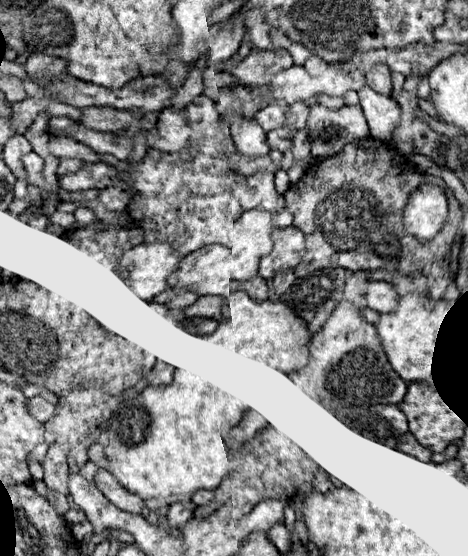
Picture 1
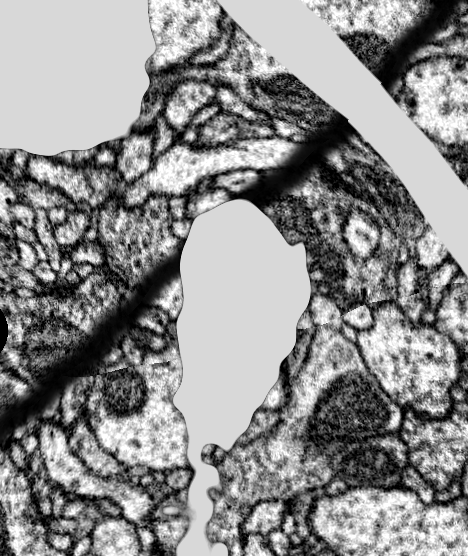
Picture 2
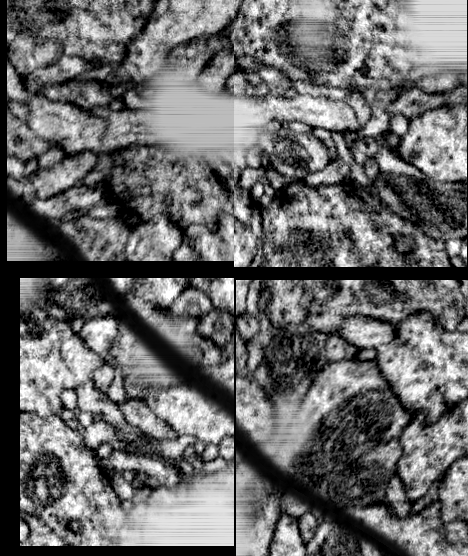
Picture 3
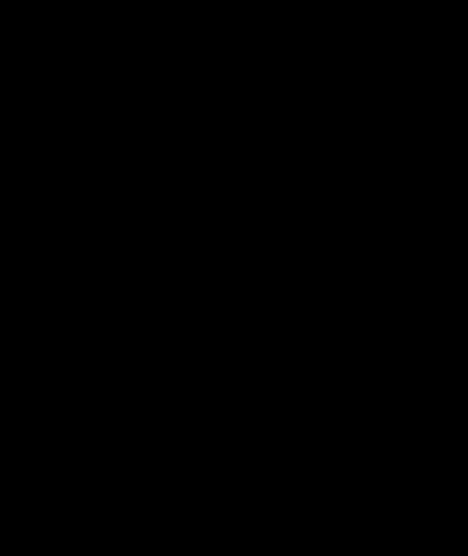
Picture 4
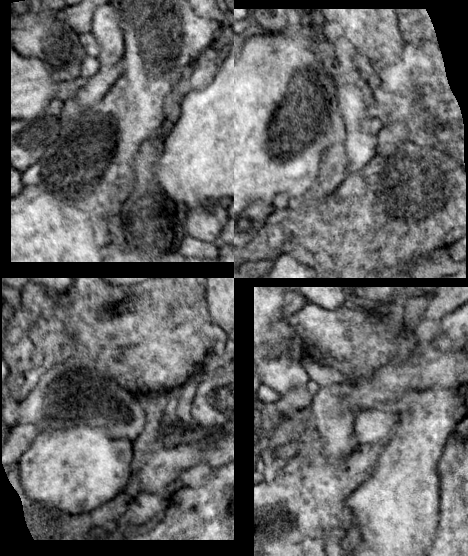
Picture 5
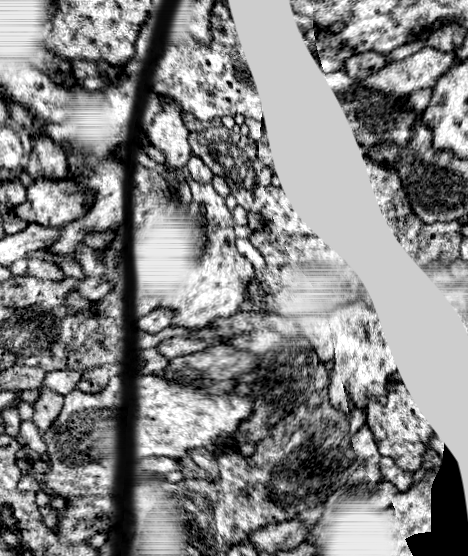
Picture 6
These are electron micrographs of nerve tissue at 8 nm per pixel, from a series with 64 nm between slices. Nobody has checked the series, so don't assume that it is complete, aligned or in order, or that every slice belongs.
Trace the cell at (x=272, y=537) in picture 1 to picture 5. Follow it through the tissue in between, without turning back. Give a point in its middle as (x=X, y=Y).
(x=91, y=47)

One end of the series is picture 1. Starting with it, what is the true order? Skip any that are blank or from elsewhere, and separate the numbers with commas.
1, 2, 3, 5, 6

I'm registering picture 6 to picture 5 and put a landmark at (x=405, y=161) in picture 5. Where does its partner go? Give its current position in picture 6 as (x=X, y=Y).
(x=20, y=355)

